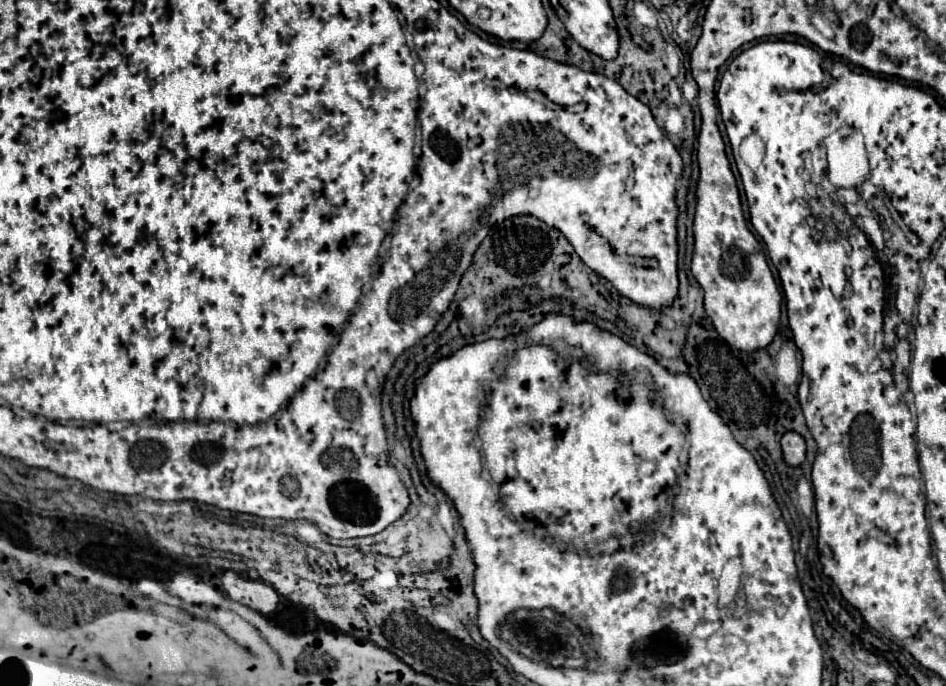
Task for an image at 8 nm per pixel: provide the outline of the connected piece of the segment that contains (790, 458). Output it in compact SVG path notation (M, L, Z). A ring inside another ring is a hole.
M785 432L781 438L783 460L789 466L801 466L805 460L805 440L797 432Z

